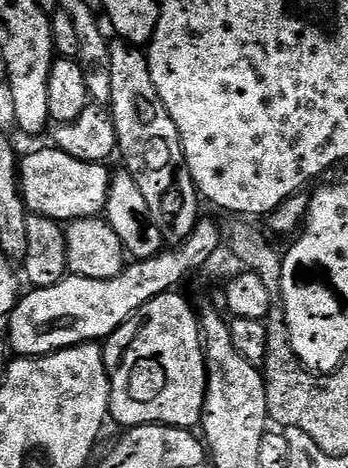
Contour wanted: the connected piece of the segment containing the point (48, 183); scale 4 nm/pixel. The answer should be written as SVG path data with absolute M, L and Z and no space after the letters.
M56 148L37 150L20 159L21 195L30 214L47 216L62 224L77 218L96 218L105 214L111 170L97 160L67 156Z

